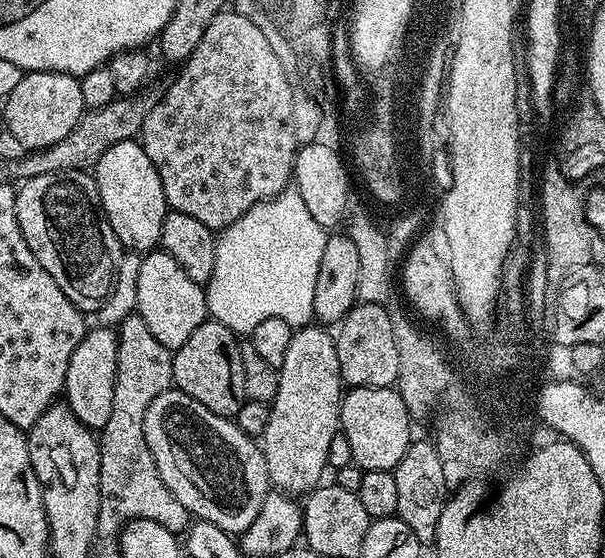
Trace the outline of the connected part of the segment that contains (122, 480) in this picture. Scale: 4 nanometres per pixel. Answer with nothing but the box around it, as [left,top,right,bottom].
[97,312,187,542]

